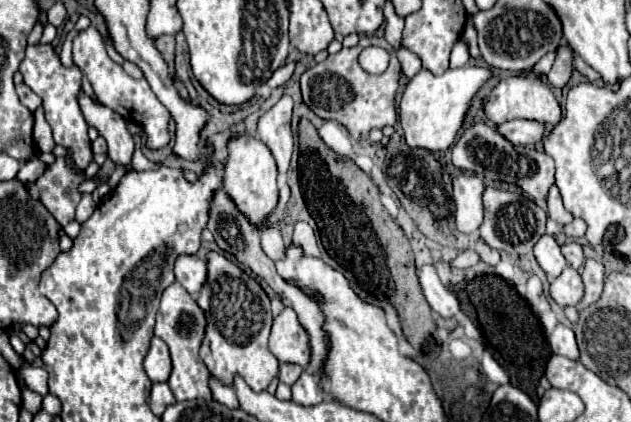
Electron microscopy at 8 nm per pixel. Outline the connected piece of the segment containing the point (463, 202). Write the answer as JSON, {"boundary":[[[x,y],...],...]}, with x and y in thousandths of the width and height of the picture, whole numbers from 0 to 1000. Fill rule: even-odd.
{"boundary":[[[731,412],[718,427],[718,479],[724,545],[746,555],[765,526],[765,455],[769,441],[753,412]]]}

